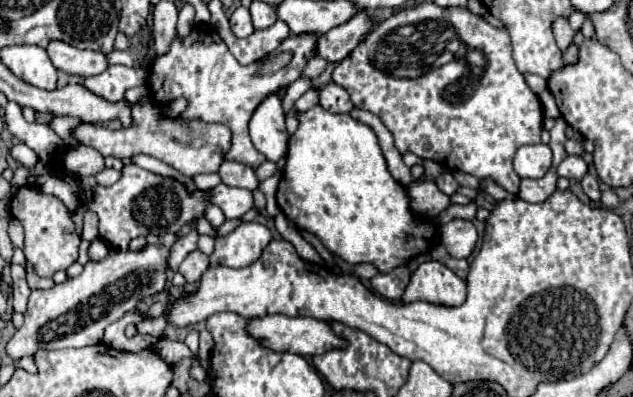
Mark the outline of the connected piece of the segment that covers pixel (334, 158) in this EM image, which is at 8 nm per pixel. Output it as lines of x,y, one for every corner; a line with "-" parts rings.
322,105
308,111
298,111
298,129
290,137
288,161
278,185
276,201
280,211
304,231
314,233
322,245
340,259
358,265
372,263
382,273
406,263
418,253
424,253
440,243
438,227
428,219
418,219
410,211
406,189
388,173
374,131
344,113
330,113

